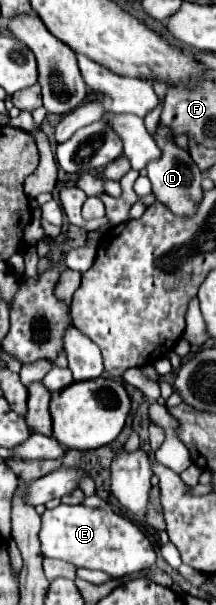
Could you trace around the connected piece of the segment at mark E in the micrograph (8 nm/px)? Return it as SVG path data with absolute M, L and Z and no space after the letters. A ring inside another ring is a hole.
M60 504L58 508L46 510L42 514L42 528L38 536L42 544L42 556L70 562L76 568L102 570L112 578L140 572L154 566L156 562L156 552L142 530L112 510L92 510L86 506Z

